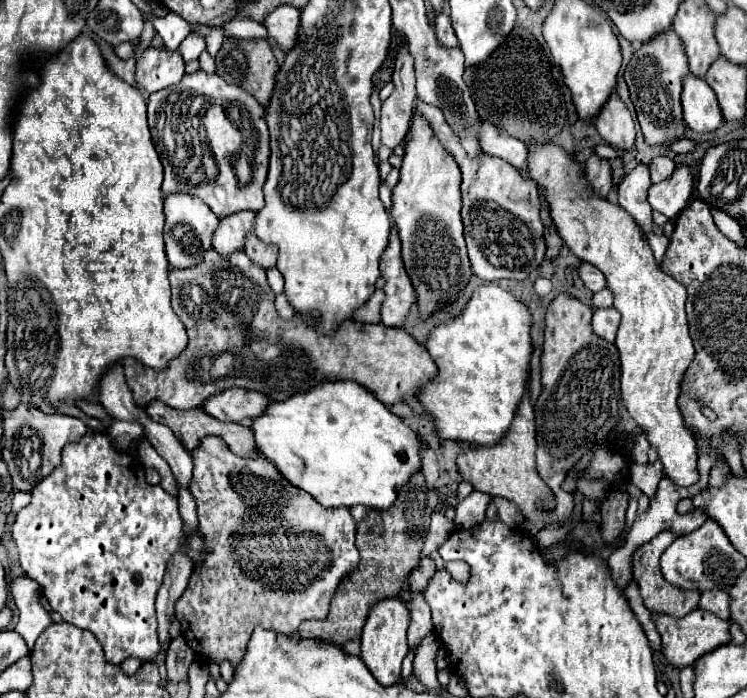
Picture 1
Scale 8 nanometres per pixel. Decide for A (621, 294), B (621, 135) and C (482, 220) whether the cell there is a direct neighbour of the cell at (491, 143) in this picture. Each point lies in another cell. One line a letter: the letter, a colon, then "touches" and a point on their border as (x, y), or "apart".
A: touches (526, 157)
B: apart
C: touches (502, 160)

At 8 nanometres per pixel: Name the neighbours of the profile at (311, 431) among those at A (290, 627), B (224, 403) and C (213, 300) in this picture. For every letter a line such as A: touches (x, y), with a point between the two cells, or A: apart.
A: touches (298, 487)
B: touches (262, 411)
C: touches (335, 381)

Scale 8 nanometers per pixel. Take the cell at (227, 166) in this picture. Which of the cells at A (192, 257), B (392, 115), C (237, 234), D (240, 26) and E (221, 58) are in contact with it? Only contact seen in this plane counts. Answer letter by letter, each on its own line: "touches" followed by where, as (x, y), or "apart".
A: touches (196, 197)
B: apart
C: touches (236, 211)
D: apart
E: touches (241, 86)

